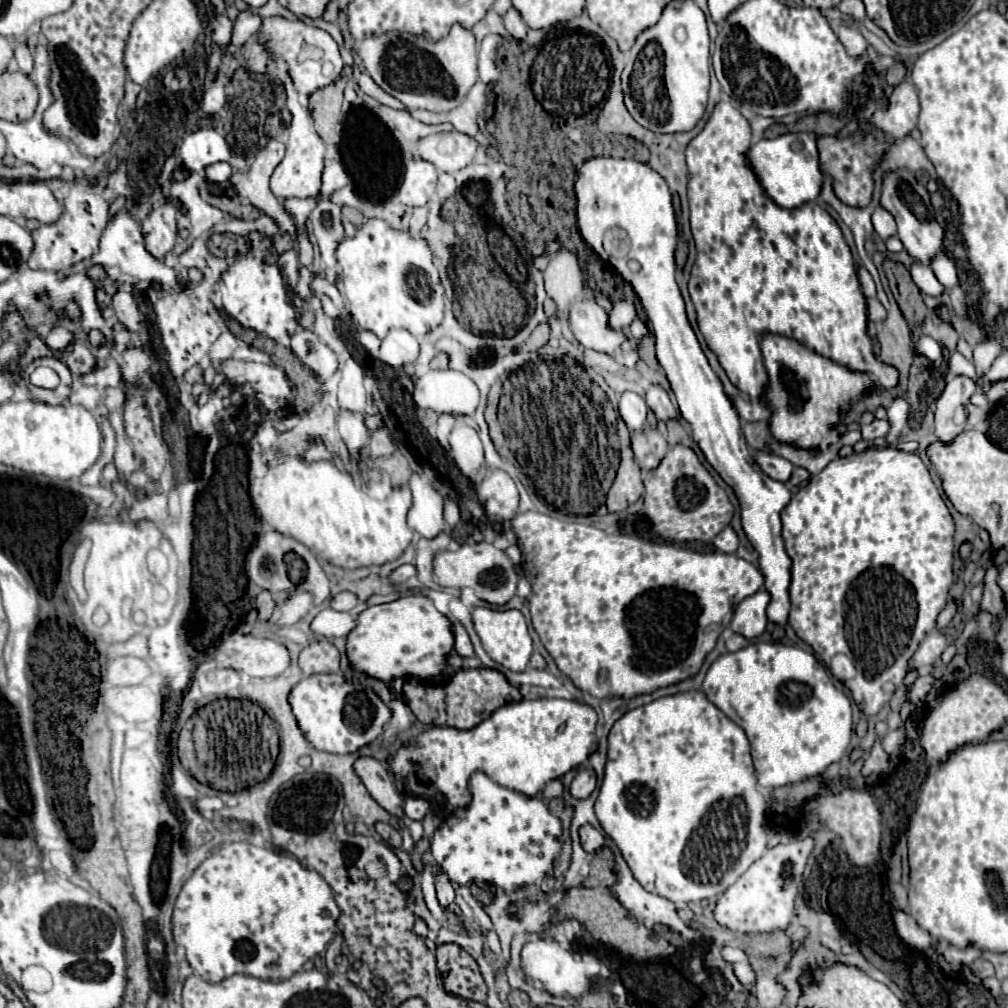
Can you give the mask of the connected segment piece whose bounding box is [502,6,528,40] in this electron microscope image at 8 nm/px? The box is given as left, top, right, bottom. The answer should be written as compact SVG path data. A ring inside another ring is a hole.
M512 6L504 16L502 16L502 20L504 20L504 26L506 26L506 30L514 36L514 38L518 38L518 40L522 40L524 36L526 36L526 24L524 24L524 20L522 20L522 16L520 16L520 12Z

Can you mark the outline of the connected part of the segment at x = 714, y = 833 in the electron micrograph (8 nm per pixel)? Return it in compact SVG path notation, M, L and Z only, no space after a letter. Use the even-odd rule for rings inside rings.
M698 690L690 692L680 692L674 696L658 698L646 706L628 710L610 730L608 736L608 762L606 762L606 774L600 786L600 794L596 800L596 818L600 820L604 832L618 844L624 860L628 862L634 878L652 894L664 896L676 904L680 902L700 902L704 898L720 896L728 886L732 886L746 870L750 864L754 864L764 852L766 852L766 812L768 812L768 802L766 798L756 790L756 774L750 758L750 746L744 730L732 722L722 710L718 710L712 702L706 700L706 696Z

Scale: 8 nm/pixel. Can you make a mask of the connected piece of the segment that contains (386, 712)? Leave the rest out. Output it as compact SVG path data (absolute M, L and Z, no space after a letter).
M312 674L304 678L292 690L290 704L308 742L332 754L350 754L374 744L392 716L390 706L370 686L348 682L340 674Z

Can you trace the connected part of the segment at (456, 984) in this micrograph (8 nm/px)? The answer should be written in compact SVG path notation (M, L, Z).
M442 944L436 950L438 970L444 980L444 988L466 1000L486 1002L486 982L478 970L476 960L456 944Z

